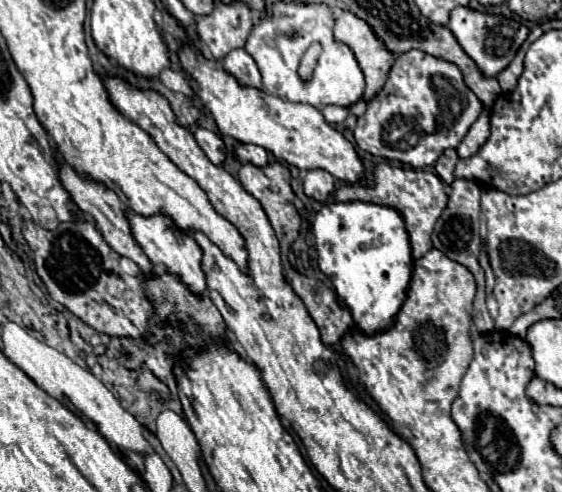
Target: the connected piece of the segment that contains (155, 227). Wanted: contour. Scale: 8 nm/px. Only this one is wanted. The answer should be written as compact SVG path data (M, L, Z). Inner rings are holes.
M132 212L126 214L132 226L132 234L136 242L142 246L142 250L146 252L146 256L150 258L150 262L154 266L162 266L168 274L174 274L182 284L188 286L190 294L202 298L208 292L208 286L206 286L206 274L202 270L202 248L196 244L196 240L190 234L176 230L172 222L162 214L156 214L152 218L140 218L138 214Z

